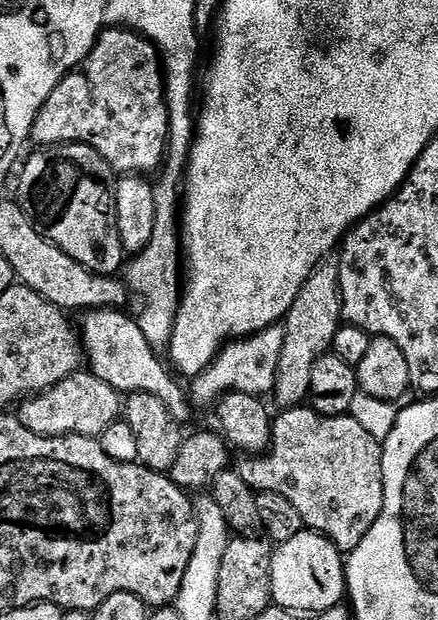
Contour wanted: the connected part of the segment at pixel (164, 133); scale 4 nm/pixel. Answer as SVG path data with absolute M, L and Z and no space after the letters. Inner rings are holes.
M106 28L88 57L44 100L32 138L42 148L79 142L98 150L119 175L150 176L166 160L169 123L166 79L158 47L134 30Z

